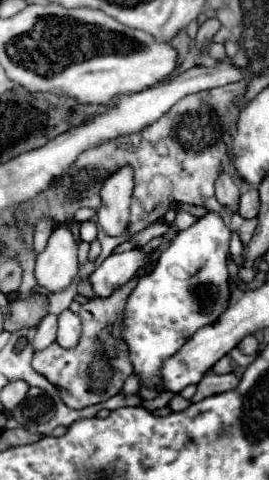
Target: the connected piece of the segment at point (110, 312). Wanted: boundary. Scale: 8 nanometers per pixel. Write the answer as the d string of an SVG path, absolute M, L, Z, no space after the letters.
M146 267L146 271L140 271L128 285L118 289L110 299L96 297L82 305L80 319L84 323L84 333L74 351L66 351L58 343L52 343L46 351L34 353L34 359L32 359L34 371L44 375L58 389L60 399L70 409L84 409L88 405L108 401L122 389L124 381L132 375L130 361L126 359L128 355L126 343L122 343L122 337L120 337L120 313L126 301L126 291L130 291L130 287L134 287L138 277L146 275L148 271L150 267Z

